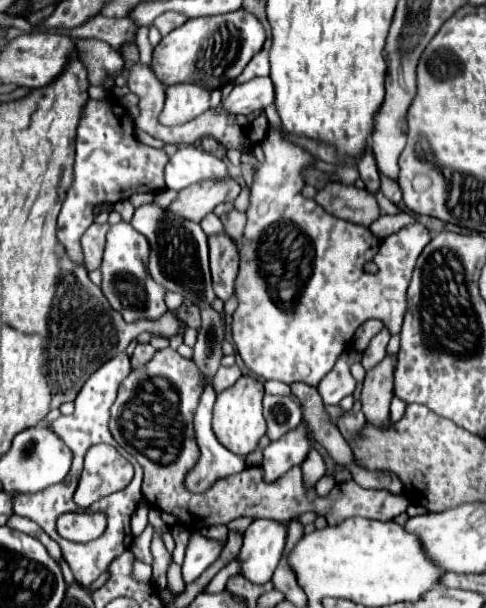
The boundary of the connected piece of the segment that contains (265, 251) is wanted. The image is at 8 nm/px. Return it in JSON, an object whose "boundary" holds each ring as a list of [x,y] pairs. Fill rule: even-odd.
{"boundary":[[[283,127],[271,129],[261,147],[265,153],[265,163],[257,169],[251,185],[247,227],[239,249],[241,265],[235,281],[239,305],[233,313],[231,335],[235,337],[233,341],[243,363],[255,375],[285,381],[287,385],[293,381],[303,381],[315,387],[327,371],[331,371],[339,355],[349,347],[357,327],[363,325],[363,309],[373,309],[373,317],[381,319],[393,335],[400,333],[403,315],[407,311],[409,283],[381,283],[375,275],[365,273],[363,265],[377,255],[381,241],[367,227],[337,219],[329,215],[315,199],[305,199],[301,195],[301,189],[305,187],[303,169],[311,167],[315,157],[289,141]]]}

